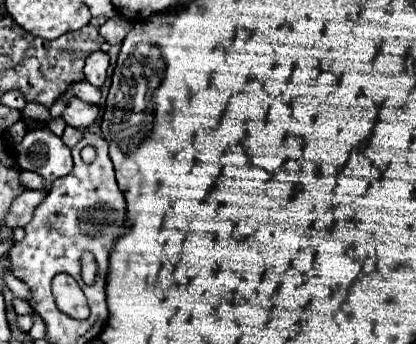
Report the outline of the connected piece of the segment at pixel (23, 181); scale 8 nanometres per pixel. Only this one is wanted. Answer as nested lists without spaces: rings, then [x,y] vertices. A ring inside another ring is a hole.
[[[21,171],[21,173],[19,173],[19,185],[21,185],[23,189],[43,189],[43,183],[41,183],[39,177],[41,177],[41,175],[37,175],[37,173]]]

